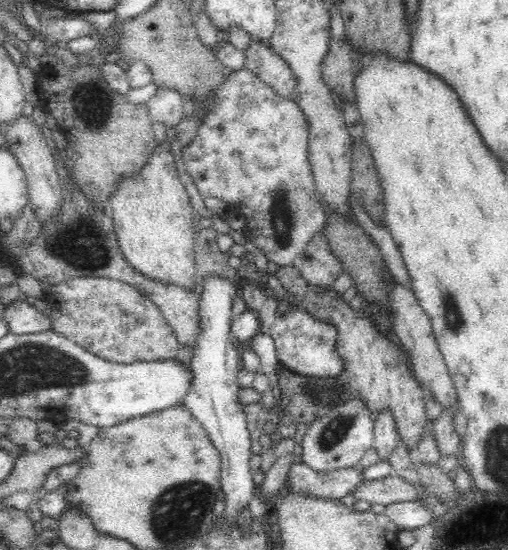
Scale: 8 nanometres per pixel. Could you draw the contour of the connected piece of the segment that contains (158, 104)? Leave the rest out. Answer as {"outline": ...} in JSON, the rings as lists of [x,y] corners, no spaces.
{"outline":[[[158,88],[146,105],[153,122],[160,123],[171,130],[176,129],[183,119],[184,103],[184,98],[178,91]]]}

